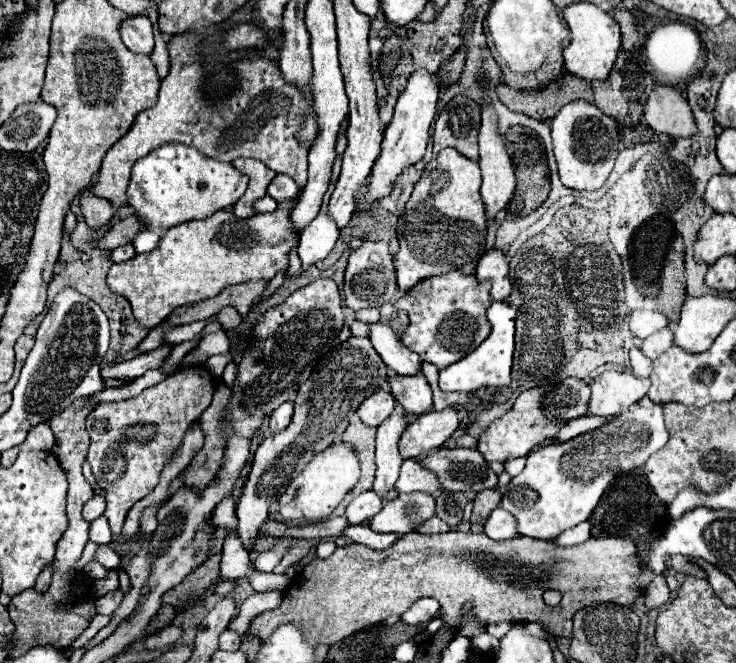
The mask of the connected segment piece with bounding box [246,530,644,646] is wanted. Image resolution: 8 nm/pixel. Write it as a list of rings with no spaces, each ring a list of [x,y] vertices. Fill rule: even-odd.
[[[408,532],[402,534],[390,548],[386,550],[370,550],[362,544],[350,544],[344,548],[338,548],[330,558],[326,560],[312,560],[290,584],[290,590],[284,592],[282,604],[276,610],[266,610],[260,616],[256,616],[250,622],[250,628],[246,636],[256,636],[260,640],[268,640],[272,632],[292,622],[298,626],[306,640],[312,646],[318,644],[336,644],[342,638],[384,622],[392,614],[402,614],[410,604],[418,598],[430,596],[440,602],[440,616],[444,618],[446,628],[460,628],[466,620],[460,614],[464,602],[472,602],[472,612],[480,620],[480,624],[492,624],[500,620],[508,622],[532,622],[540,620],[544,622],[550,632],[562,638],[572,636],[572,618],[574,614],[596,602],[596,600],[608,600],[614,604],[632,606],[636,598],[640,596],[636,588],[636,578],[642,572],[642,564],[638,558],[638,548],[630,538],[622,536],[602,536],[602,538],[590,538],[582,544],[562,548],[554,542],[542,542],[542,540],[530,540],[526,536],[516,536],[510,540],[490,540],[486,534],[474,534],[474,532],[446,532],[446,534],[434,534],[426,536],[420,532]],[[546,590],[558,590],[562,592],[562,602],[558,606],[546,606],[542,600],[542,594]]]

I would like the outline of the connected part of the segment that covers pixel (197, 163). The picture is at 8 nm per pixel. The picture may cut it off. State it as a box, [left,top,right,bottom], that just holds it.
[128,144,248,232]

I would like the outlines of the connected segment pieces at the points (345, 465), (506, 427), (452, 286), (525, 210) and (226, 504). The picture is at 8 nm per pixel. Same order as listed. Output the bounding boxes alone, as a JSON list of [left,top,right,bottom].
[[280,444,360,522],[478,378,590,462],[394,270,492,370],[504,126,550,220],[208,496,236,528]]

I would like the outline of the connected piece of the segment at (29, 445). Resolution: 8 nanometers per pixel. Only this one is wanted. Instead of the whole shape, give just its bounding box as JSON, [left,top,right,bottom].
[26,424,54,452]

